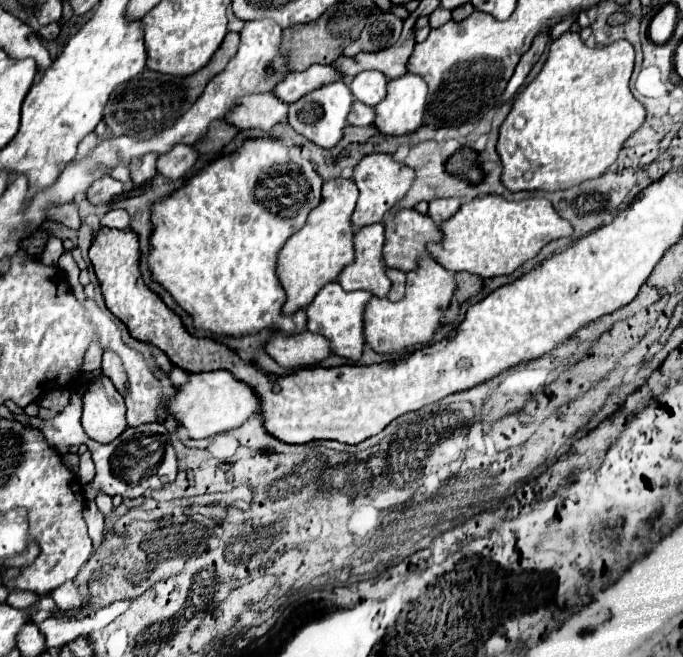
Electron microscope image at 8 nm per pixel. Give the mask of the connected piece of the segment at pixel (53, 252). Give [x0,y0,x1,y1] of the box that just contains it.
[42,237,64,265]

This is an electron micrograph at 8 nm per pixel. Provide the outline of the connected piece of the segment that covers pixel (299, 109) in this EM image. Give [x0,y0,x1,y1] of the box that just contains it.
[288,81,354,149]

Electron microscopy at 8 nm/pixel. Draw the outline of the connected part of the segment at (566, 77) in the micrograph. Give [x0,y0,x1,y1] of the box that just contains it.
[496,33,646,191]

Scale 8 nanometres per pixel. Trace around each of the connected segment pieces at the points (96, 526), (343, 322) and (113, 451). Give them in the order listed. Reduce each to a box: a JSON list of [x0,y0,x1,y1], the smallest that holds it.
[[84,503,104,549],[308,281,374,361],[84,423,178,501]]

